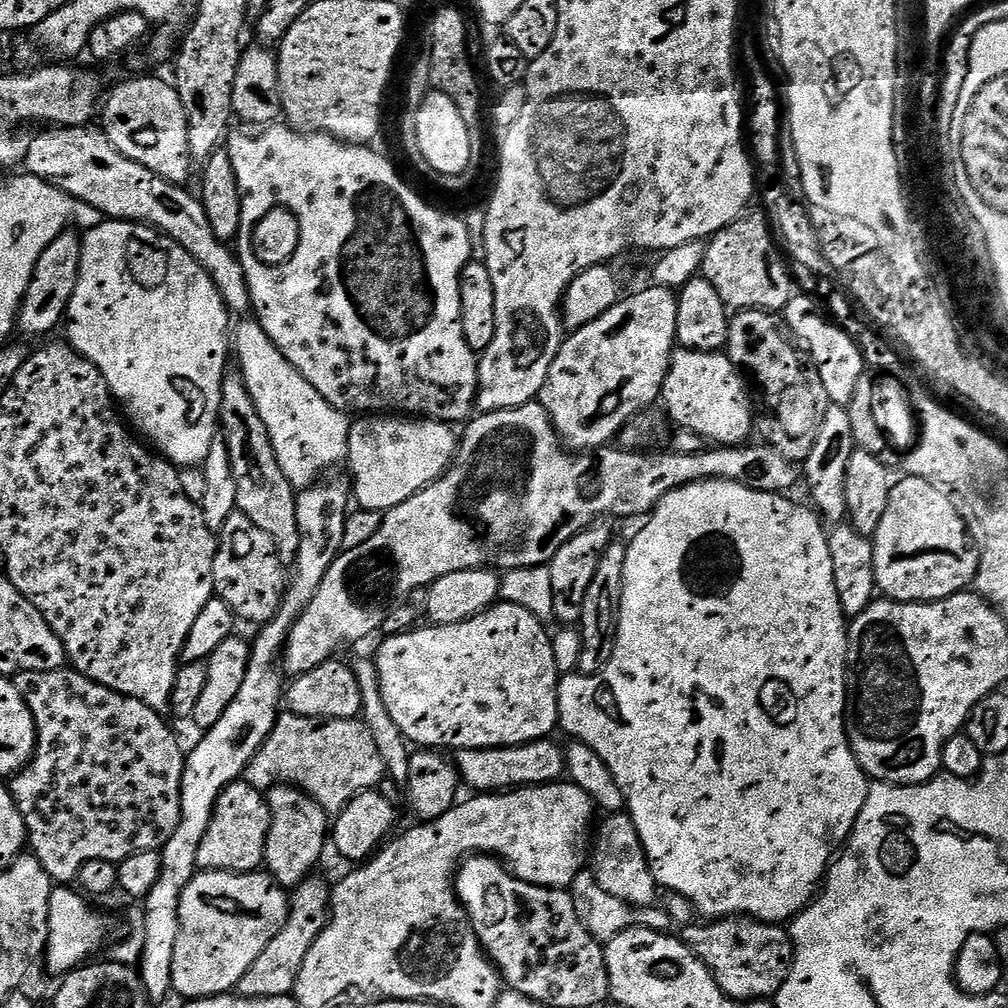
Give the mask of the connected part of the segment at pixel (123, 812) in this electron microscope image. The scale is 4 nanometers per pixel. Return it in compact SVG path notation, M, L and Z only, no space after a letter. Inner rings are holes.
M67 667L49 672L20 672L14 676L14 683L36 723L36 755L32 757L32 762L25 766L23 772L17 772L11 777L10 791L18 814L22 814L24 824L28 828L27 843L42 862L48 877L57 885L68 886L79 877L82 866L86 866L86 862L101 860L118 866L134 854L160 852L164 849L166 842L170 842L174 830L178 830L178 822L182 814L182 774L186 759L185 749L180 749L175 734L168 729L168 724L164 721L165 717L150 706L129 696L118 694L106 686L95 684L81 672L69 670Z

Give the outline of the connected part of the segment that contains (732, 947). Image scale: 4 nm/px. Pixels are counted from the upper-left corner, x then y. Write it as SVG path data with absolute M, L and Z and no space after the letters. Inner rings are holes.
M725 916L723 918L713 919L711 922L700 922L704 924L688 924L681 932L678 932L679 939L684 941L693 954L701 960L702 963L712 972L712 977L718 982L718 986L730 999L737 1002L747 1002L749 1000L771 1000L782 990L786 978L792 969L792 933L787 927L779 924L768 924L764 920L756 920L752 916Z

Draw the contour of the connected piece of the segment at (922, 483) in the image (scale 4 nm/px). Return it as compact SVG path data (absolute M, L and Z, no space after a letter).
M905 475L903 479L897 479L893 483L890 502L886 502L886 514L882 522L878 522L876 535L871 537L874 574L879 595L889 600L899 600L902 604L918 604L944 600L956 592L965 591L981 571L982 556L978 548L976 552L975 546L972 545L968 528L964 525L959 510L952 505L953 497L931 480L909 475Z

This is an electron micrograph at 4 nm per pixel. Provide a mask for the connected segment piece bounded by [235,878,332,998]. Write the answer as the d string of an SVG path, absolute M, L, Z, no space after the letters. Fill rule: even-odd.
M309 878L297 884L290 896L288 921L273 940L267 944L266 950L258 954L254 966L246 970L244 977L235 986L235 991L246 998L278 998L292 996L296 990L298 973L302 970L302 962L306 962L306 954L310 954L310 946L318 942L322 930L328 925L332 893L329 885L324 885L317 878Z

